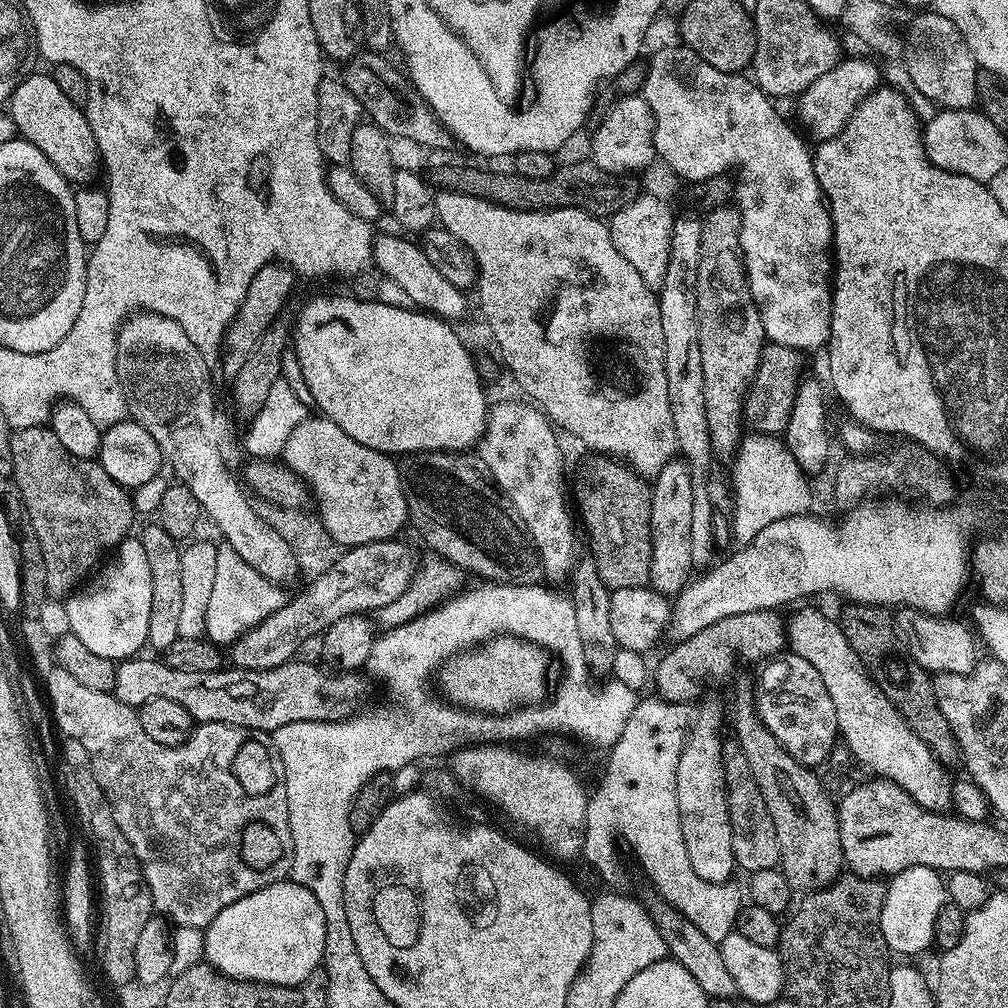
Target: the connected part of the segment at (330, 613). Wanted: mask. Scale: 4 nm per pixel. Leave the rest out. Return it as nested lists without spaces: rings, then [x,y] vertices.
[[[400,538],[375,540],[369,544],[358,544],[341,551],[340,557],[334,566],[330,567],[330,570],[311,577],[309,584],[312,585],[306,592],[300,593],[293,600],[291,597],[281,608],[274,610],[274,614],[270,614],[253,628],[241,631],[237,635],[240,637],[232,644],[231,667],[244,668],[247,672],[257,672],[282,666],[296,659],[299,646],[306,641],[306,638],[327,632],[330,626],[334,626],[334,622],[338,622],[338,618],[372,614],[382,606],[390,606],[390,602],[402,598],[402,594],[406,594],[406,590],[411,587],[412,581],[418,575],[416,556],[412,553],[411,546],[403,544],[402,541],[403,539]]]

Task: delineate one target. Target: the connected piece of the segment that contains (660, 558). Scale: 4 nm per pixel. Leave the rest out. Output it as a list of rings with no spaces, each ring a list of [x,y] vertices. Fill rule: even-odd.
[[[673,458],[669,460],[666,466],[662,466],[660,472],[655,473],[650,484],[652,490],[650,584],[661,596],[669,598],[675,597],[683,590],[684,585],[689,583],[694,572],[690,534],[691,519],[694,518],[693,475],[692,469],[683,459]]]

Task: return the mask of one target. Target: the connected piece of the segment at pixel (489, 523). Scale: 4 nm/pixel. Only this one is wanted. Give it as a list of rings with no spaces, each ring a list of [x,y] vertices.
[[[418,452],[403,457],[402,463],[400,464],[400,481],[402,482],[402,490],[406,498],[411,527],[414,526],[420,531],[421,538],[436,551],[435,555],[439,559],[448,560],[452,564],[457,564],[458,567],[464,569],[465,573],[472,575],[473,572],[476,576],[485,576],[482,577],[485,581],[499,582],[501,584],[530,584],[539,581],[541,579],[539,576],[542,576],[540,558],[527,531],[522,530],[519,516],[513,513],[507,496],[497,488],[495,480],[489,476],[487,468],[480,463],[475,455],[468,455],[472,454],[461,454],[459,452]]]

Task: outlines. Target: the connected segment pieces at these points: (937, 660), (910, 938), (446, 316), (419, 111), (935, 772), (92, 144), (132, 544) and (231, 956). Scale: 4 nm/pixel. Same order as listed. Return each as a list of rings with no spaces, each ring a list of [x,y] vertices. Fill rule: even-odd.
[[[905,607],[897,612],[900,613],[895,613],[894,620],[903,643],[904,640],[908,643],[906,645],[908,655],[914,657],[918,666],[925,668],[929,674],[948,673],[966,676],[976,669],[978,640],[967,623],[964,625],[960,620],[948,620],[952,618],[947,615],[931,616],[929,612],[920,612],[917,608]]]
[[[914,866],[896,873],[887,881],[888,893],[886,902],[882,906],[882,918],[880,919],[880,929],[886,938],[889,949],[893,953],[901,952],[901,957],[912,958],[915,952],[924,952],[927,948],[933,947],[932,934],[934,932],[934,918],[938,918],[938,910],[946,902],[946,880],[937,869],[926,866]]]
[[[380,236],[375,241],[374,264],[387,279],[398,282],[406,290],[417,309],[449,322],[457,322],[467,314],[468,300],[464,297],[467,295],[430,263],[419,243],[411,244],[398,236]]]
[[[364,54],[343,65],[343,82],[350,90],[350,94],[354,94],[354,98],[358,98],[363,115],[371,123],[377,124],[389,138],[395,138],[396,140],[409,139],[410,142],[421,144],[424,147],[452,148],[454,137],[451,130],[440,121],[438,114],[434,114],[434,110],[424,101],[420,91],[412,87],[407,79],[400,80],[399,70],[394,65],[387,64],[380,57],[380,54],[372,55],[376,56],[367,56],[367,54]]]
[[[800,612],[789,621],[786,640],[795,655],[806,658],[818,670],[822,686],[830,690],[830,702],[836,707],[836,727],[843,747],[861,764],[869,768],[873,777],[894,782],[918,806],[932,812],[947,809],[952,802],[953,785],[939,764],[937,753],[932,752],[910,730],[910,726],[898,714],[898,710],[882,694],[871,675],[865,671],[864,661],[854,654],[843,627],[820,612]]]
[[[33,74],[27,76],[11,94],[10,115],[16,123],[17,133],[23,139],[29,140],[58,171],[65,180],[88,180],[98,168],[98,153],[94,130],[90,130],[85,109],[79,104],[70,102],[62,90],[58,90],[58,82],[54,82],[51,75]]]
[[[139,538],[121,540],[112,558],[108,565],[105,563],[87,583],[63,601],[62,616],[68,619],[67,631],[76,636],[86,650],[119,662],[135,657],[139,653],[136,651],[148,644],[150,562],[146,562],[146,550],[142,550]]]
[[[289,878],[274,882],[254,894],[246,894],[246,898],[238,898],[238,902],[226,906],[222,910],[222,914],[218,914],[218,918],[214,918],[214,922],[210,922],[207,928],[203,929],[203,934],[204,960],[223,976],[228,976],[232,980],[249,980],[252,984],[273,984],[274,986],[294,988],[304,986],[304,983],[311,978],[312,971],[315,968],[317,971],[321,967],[324,958],[324,947],[326,946],[326,917],[322,915],[322,906],[318,906],[318,898],[314,898],[314,894],[310,894],[310,890],[306,890],[306,886],[296,884]]]

